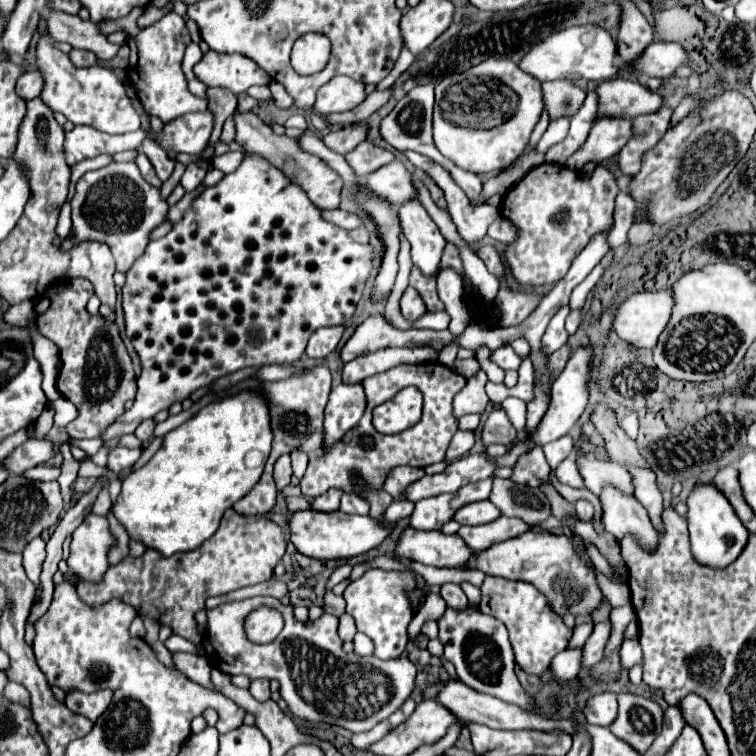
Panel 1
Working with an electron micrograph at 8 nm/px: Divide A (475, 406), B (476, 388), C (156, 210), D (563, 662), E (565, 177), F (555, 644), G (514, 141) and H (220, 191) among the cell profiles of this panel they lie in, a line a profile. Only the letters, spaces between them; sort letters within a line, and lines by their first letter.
A B
C
D
E
F
G
H

